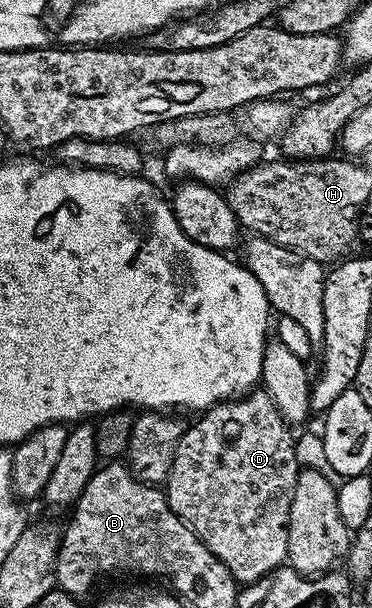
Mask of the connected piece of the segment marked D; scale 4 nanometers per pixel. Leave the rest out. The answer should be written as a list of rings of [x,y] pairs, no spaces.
[[[263,388],[253,389],[235,400],[217,402],[199,417],[193,426],[185,429],[176,445],[174,464],[166,483],[168,506],[214,552],[237,583],[267,579],[288,560],[290,500],[302,469],[302,463],[296,459],[293,431]]]

